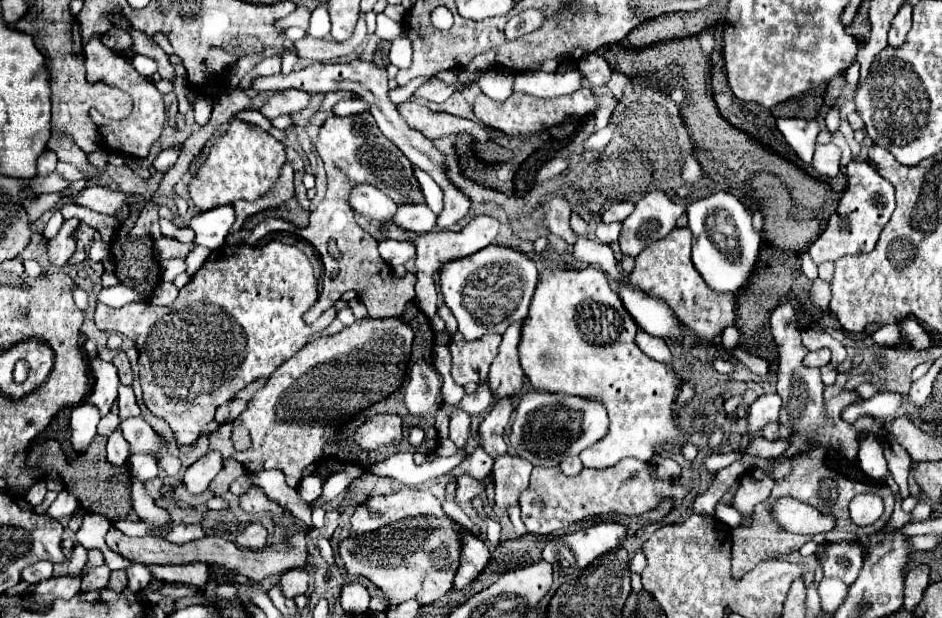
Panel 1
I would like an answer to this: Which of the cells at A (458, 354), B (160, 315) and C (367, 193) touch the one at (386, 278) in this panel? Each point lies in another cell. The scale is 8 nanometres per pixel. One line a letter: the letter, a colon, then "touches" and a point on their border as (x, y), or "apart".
A: apart
B: touches (312, 308)
C: touches (370, 185)

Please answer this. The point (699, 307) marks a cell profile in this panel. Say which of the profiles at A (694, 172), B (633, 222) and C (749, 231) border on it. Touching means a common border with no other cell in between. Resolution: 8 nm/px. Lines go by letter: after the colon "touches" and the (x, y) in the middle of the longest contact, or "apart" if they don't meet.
A: apart
B: touches (654, 241)
C: touches (700, 273)

